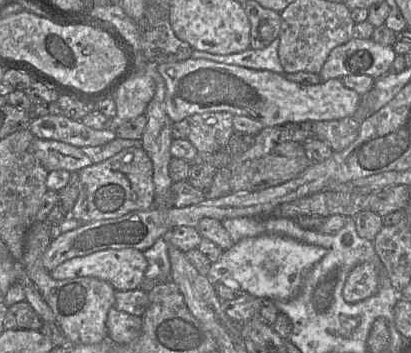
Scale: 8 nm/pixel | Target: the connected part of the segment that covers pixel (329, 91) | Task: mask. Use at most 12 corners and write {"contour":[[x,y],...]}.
{"contour":[[188,58],[155,66],[172,122],[228,112],[264,127],[352,117],[341,79],[304,85]]}

